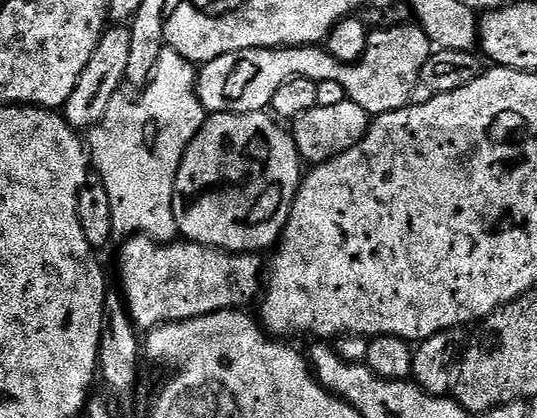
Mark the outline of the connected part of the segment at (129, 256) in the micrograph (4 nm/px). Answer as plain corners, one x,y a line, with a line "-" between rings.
141,233
123,243
118,251
120,294
135,328
146,333
165,323
245,308
245,303
259,298
264,287
264,263
262,267
261,258
254,253
220,251
189,241
159,241

